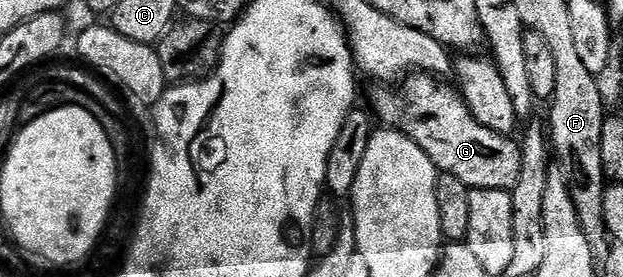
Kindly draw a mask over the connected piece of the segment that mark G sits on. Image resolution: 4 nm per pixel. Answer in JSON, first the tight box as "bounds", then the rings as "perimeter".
{"bounds":[372,75,520,191],"perimeter":[[[409,75],[404,78],[400,87],[378,88],[381,90],[373,97],[374,110],[372,109],[376,120],[382,126],[392,127],[398,133],[404,133],[406,137],[410,137],[432,159],[440,172],[455,175],[455,179],[463,179],[463,183],[467,183],[471,191],[474,189],[511,191],[515,183],[519,183],[520,144],[512,136],[496,133],[479,124],[475,115],[466,107],[460,92],[452,84],[451,86],[440,85],[437,81],[440,80],[433,75]]]}

